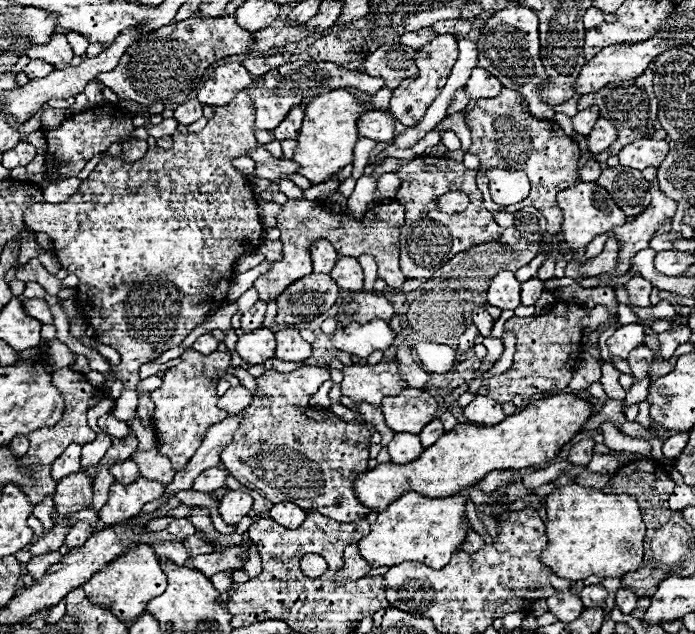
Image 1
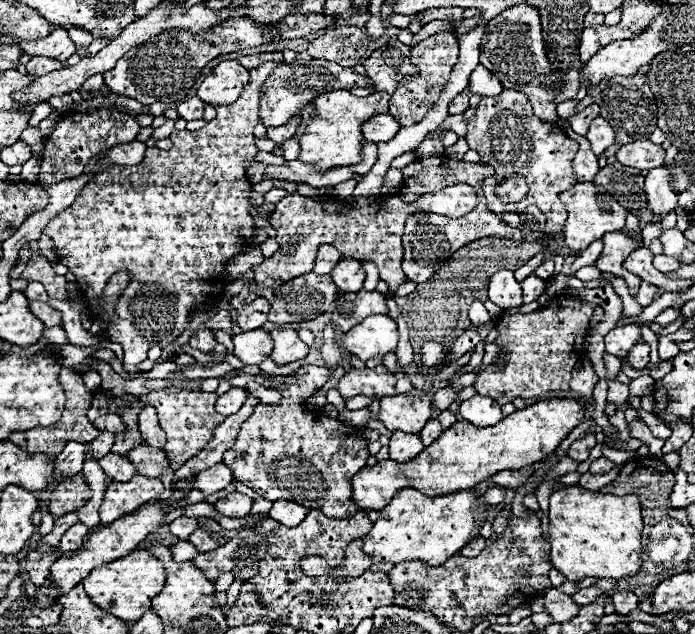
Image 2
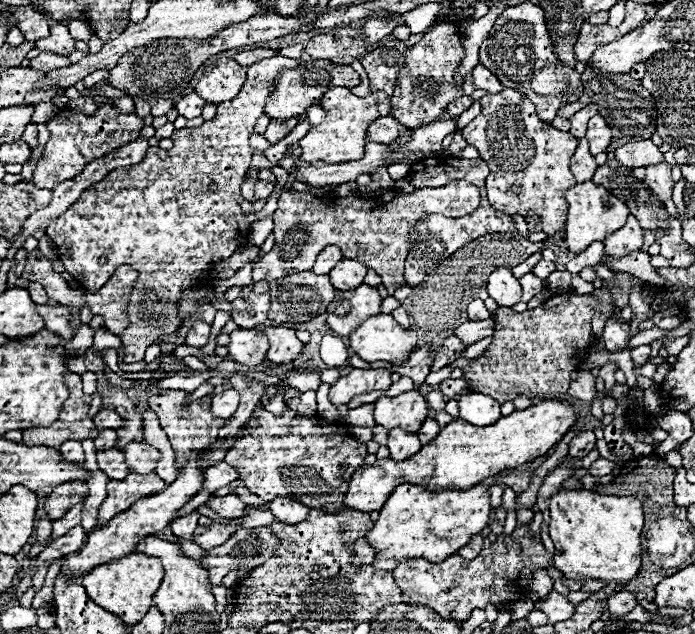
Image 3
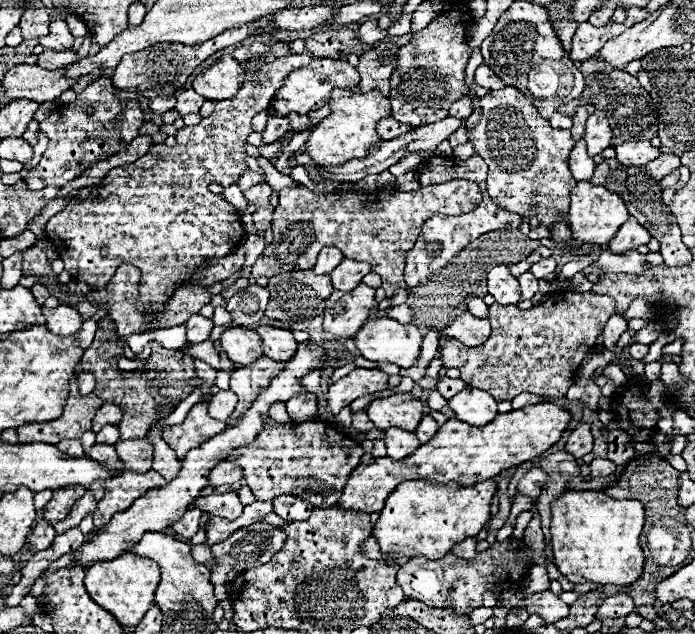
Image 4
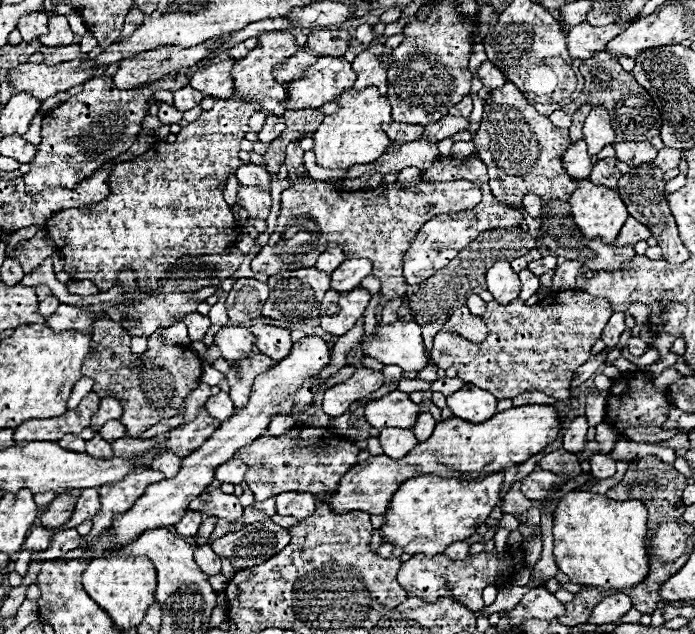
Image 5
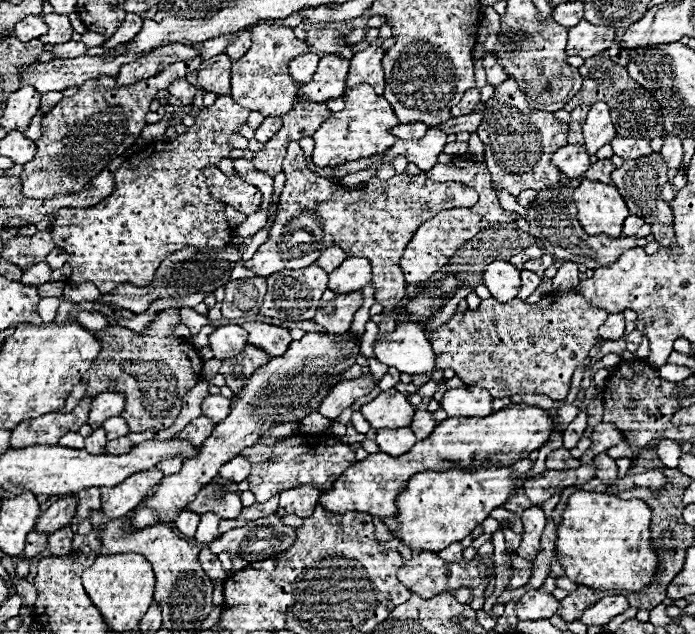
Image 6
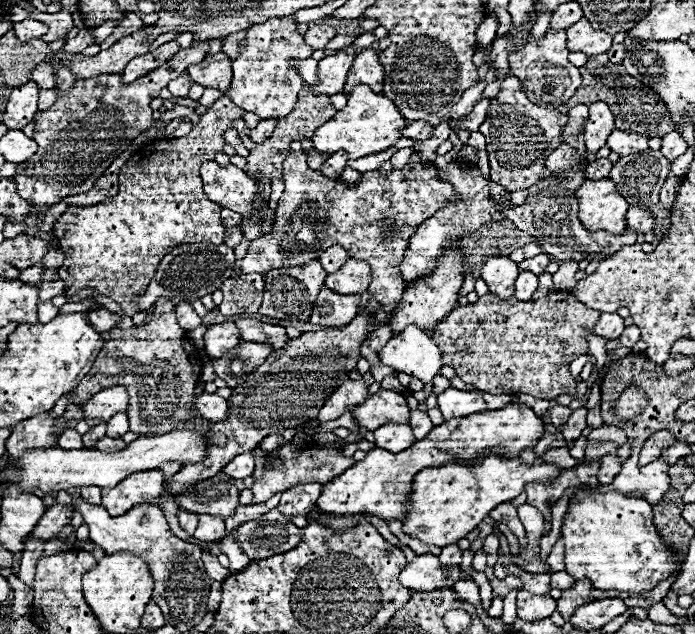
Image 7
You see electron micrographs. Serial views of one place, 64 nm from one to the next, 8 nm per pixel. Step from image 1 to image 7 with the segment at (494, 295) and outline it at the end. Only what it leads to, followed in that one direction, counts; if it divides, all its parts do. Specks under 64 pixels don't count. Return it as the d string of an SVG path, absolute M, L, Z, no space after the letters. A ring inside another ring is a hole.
M494 256L482 266L482 280L500 300L514 296L516 274L520 274L520 268L508 256Z

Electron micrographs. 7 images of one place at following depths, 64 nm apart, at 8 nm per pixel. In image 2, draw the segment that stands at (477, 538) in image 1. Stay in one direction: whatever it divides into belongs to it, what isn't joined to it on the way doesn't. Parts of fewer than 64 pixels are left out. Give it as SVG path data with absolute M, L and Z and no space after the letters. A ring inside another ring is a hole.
M476 536L472 542L468 542L468 544L460 550L460 554L462 554L462 556L468 556L468 558L474 558L474 556L478 556L478 554L482 552L482 548L484 548L484 538Z

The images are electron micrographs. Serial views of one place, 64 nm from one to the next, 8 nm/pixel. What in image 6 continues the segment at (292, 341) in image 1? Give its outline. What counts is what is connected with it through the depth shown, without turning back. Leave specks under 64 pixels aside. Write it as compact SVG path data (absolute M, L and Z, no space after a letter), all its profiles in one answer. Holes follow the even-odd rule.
M246 322L242 324L242 328L248 332L248 342L256 348L268 350L272 358L278 358L280 354L284 354L284 350L288 350L288 342L292 342L290 332L280 326L270 326L262 322Z

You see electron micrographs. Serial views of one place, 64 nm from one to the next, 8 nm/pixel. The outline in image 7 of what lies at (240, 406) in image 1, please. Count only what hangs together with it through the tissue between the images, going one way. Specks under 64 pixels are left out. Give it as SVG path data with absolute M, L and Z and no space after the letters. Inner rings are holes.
M204 392L196 400L196 408L198 408L198 414L202 418L206 418L212 424L216 424L216 422L224 420L226 414L228 414L228 400L218 396L218 394L206 394Z

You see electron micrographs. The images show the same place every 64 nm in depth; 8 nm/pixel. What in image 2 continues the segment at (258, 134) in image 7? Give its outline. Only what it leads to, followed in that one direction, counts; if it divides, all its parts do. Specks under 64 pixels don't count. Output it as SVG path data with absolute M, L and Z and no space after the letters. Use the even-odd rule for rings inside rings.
M294 114L294 118L290 118L286 124L278 126L278 128L268 128L268 138L278 142L278 144L282 144L284 140L288 140L288 138L292 138L296 134L300 122L302 122L302 116Z

